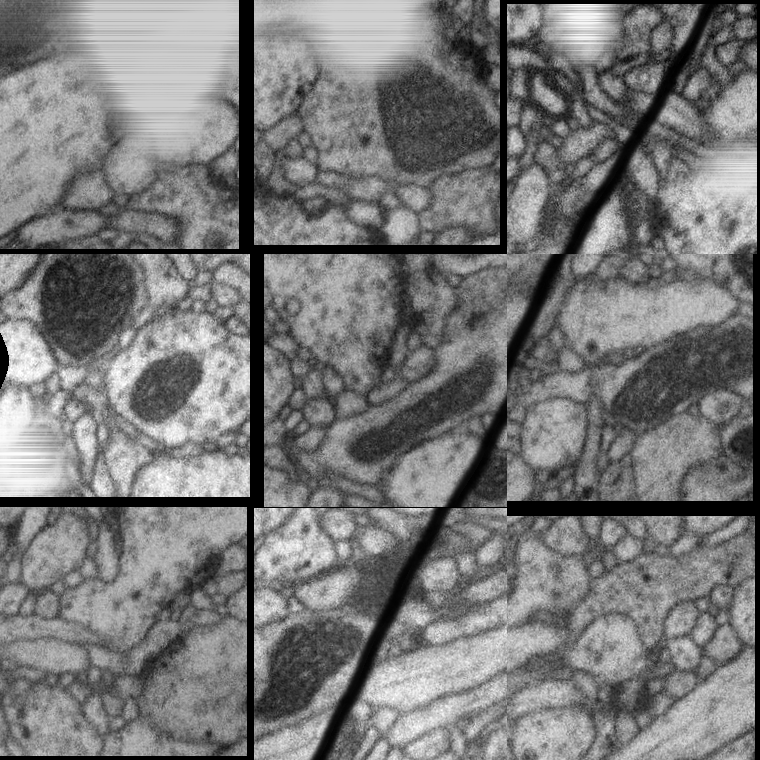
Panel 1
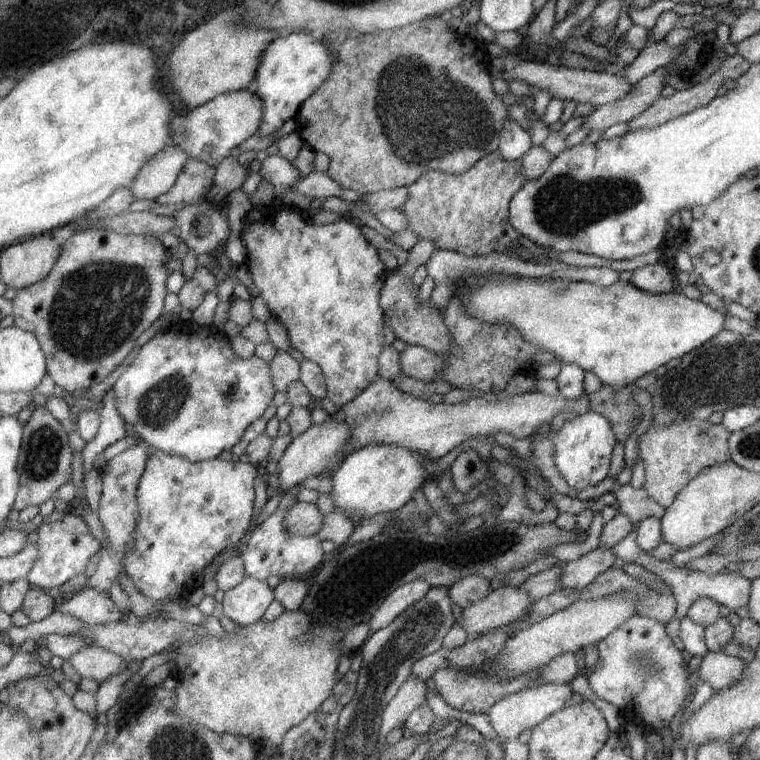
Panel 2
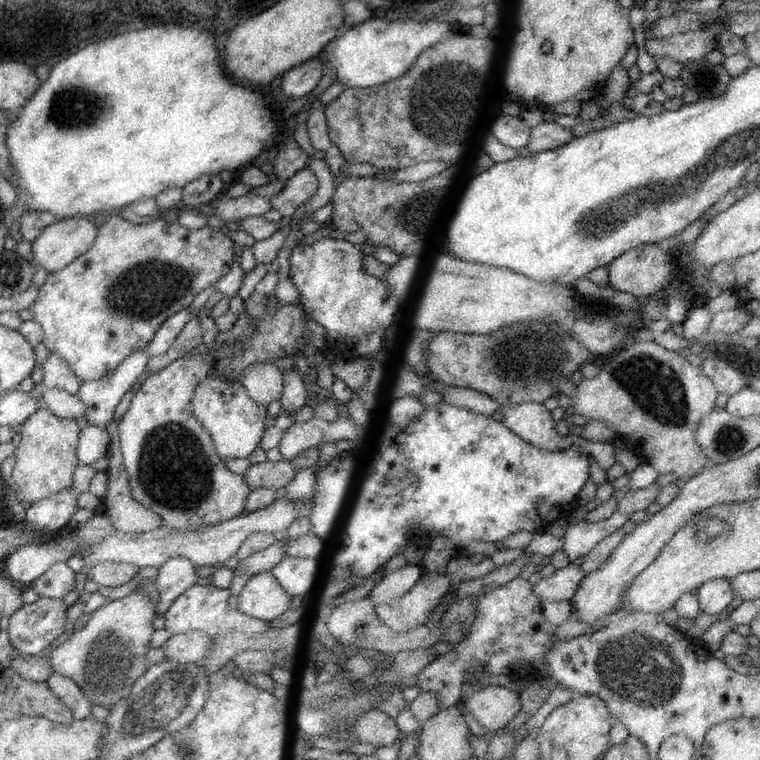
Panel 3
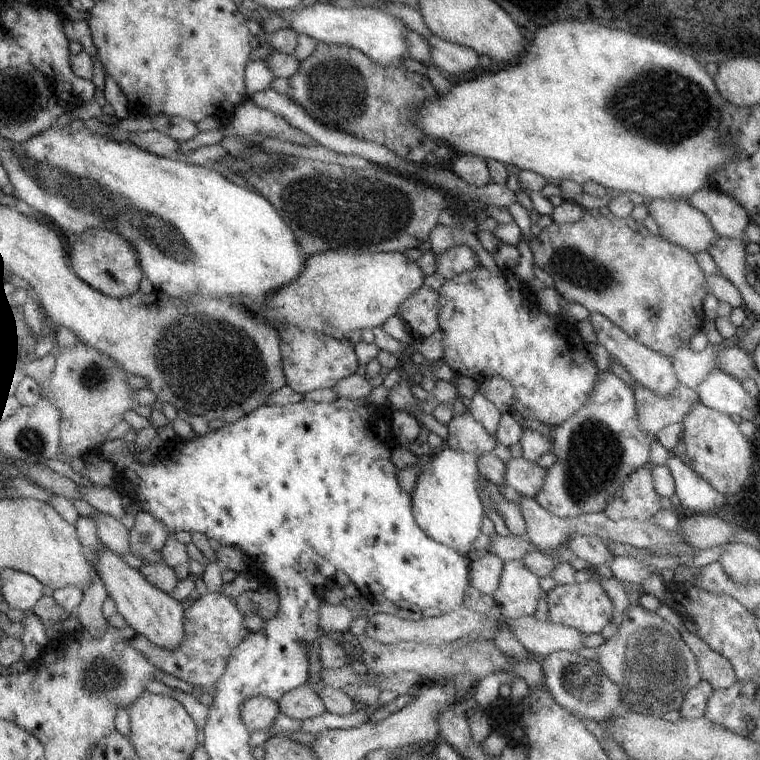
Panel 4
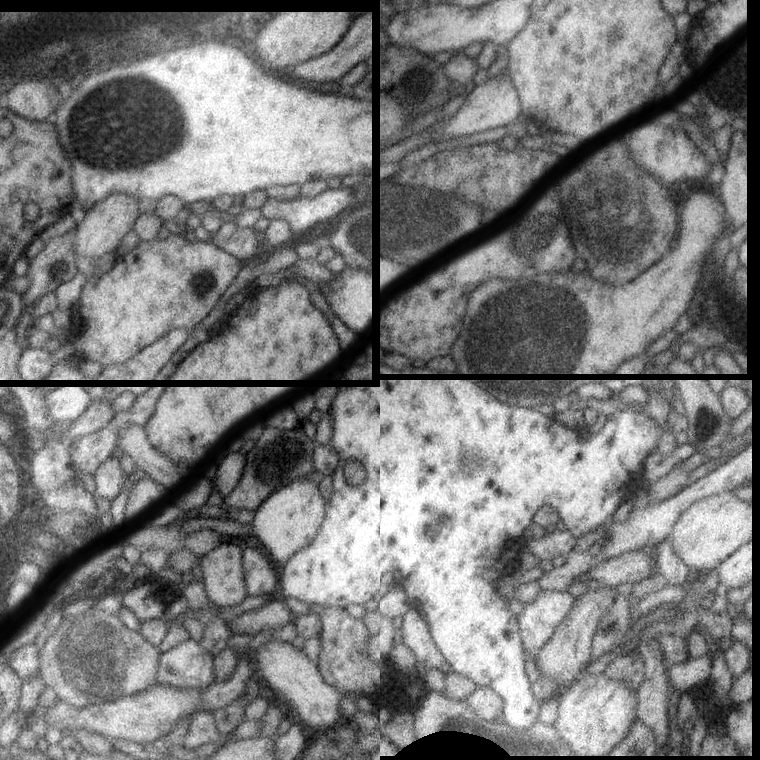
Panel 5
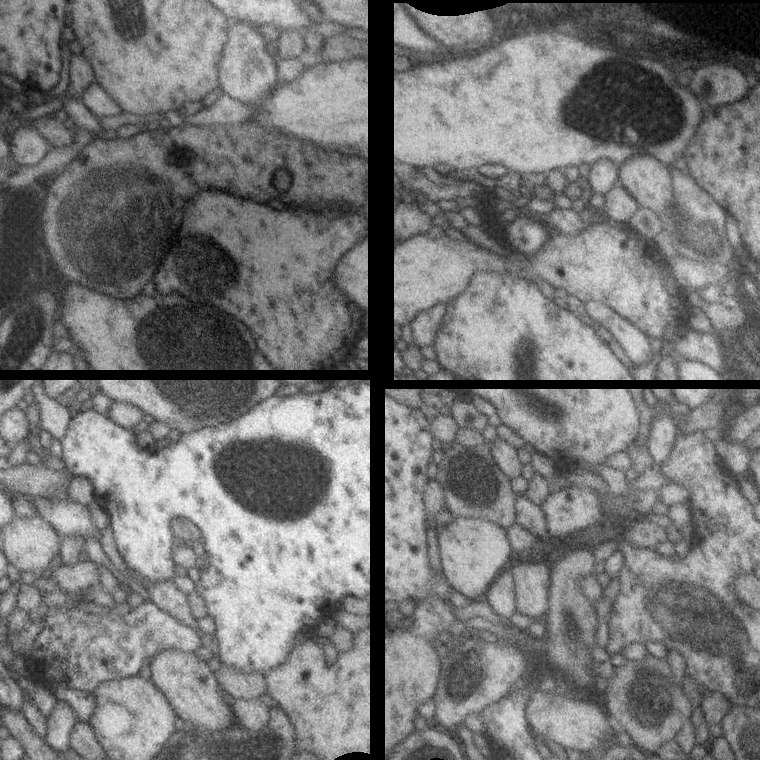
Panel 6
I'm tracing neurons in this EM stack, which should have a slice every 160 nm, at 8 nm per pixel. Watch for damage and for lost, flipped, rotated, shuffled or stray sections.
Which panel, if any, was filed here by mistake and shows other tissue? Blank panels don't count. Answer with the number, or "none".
none

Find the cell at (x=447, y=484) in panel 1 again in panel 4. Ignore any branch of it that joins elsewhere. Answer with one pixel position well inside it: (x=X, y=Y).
(x=445, y=504)

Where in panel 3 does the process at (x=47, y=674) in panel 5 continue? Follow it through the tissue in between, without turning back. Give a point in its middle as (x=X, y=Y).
(x=104, y=659)

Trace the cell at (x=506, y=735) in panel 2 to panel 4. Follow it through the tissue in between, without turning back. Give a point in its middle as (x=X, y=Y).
(x=259, y=713)

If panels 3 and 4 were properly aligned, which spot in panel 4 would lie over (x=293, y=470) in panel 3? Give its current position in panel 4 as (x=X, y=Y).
(x=488, y=465)

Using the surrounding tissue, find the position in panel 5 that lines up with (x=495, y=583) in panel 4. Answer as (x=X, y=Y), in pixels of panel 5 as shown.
(x=252, y=574)

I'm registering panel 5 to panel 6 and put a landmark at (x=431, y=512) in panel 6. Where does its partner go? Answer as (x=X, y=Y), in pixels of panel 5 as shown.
(x=318, y=492)

